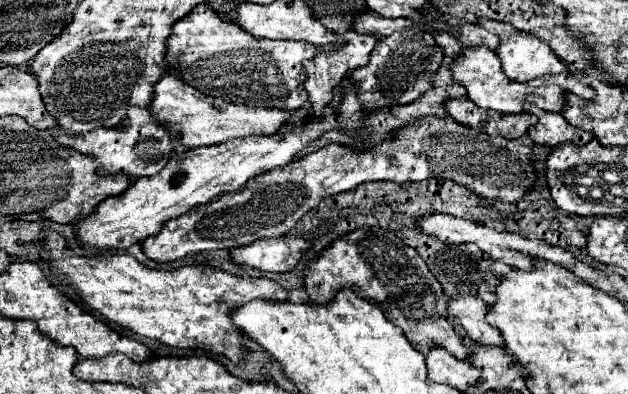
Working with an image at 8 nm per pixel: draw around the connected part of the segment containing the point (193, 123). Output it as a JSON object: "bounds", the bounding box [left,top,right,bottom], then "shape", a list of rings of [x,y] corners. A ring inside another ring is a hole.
{"bounds":[149,74,309,148],"shape":[[[163,74],[155,82],[149,110],[155,122],[161,128],[169,130],[181,148],[211,146],[211,144],[221,144],[225,140],[251,136],[251,134],[269,134],[269,132],[275,132],[285,122],[299,124],[299,122],[305,122],[305,118],[309,116],[309,110],[285,112],[279,108],[251,108],[243,104],[229,104],[221,98],[201,94],[199,90],[181,82],[179,76],[173,76],[173,74]]]}

